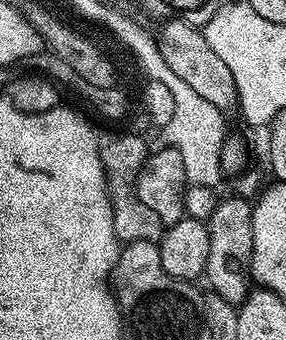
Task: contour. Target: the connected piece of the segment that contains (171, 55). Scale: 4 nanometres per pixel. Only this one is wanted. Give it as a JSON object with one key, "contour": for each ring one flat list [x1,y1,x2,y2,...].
{"contour":[[169,19,163,24,164,27,158,32,158,46,162,53,162,59,182,81,186,81,198,93,198,97,210,101,210,105,221,109,235,108,236,86,234,75,230,68,210,49,210,41,206,41,203,30,197,24,187,23,185,19]]}

